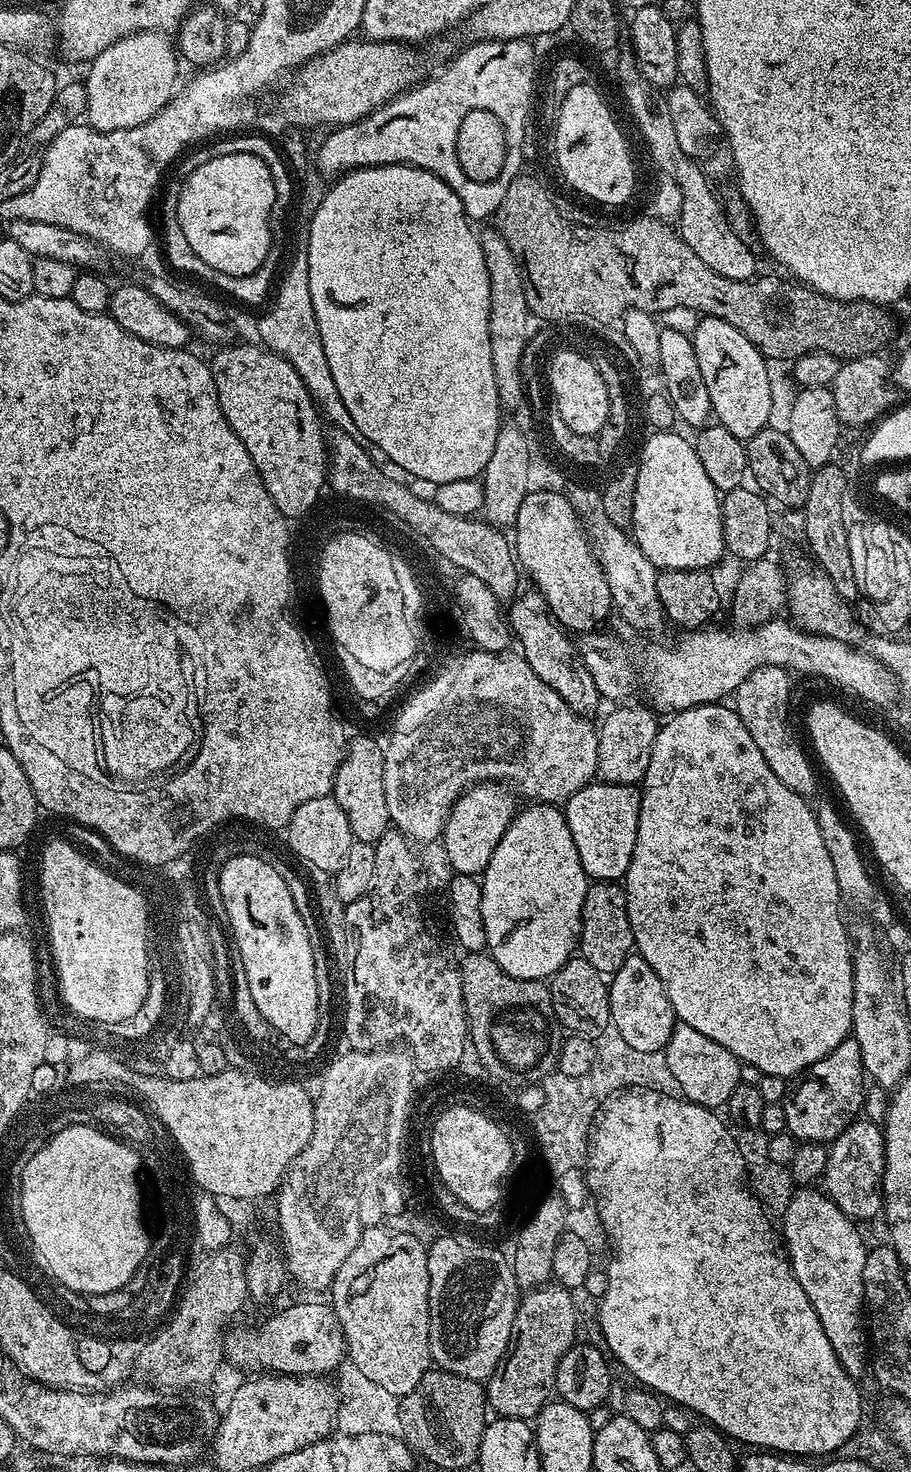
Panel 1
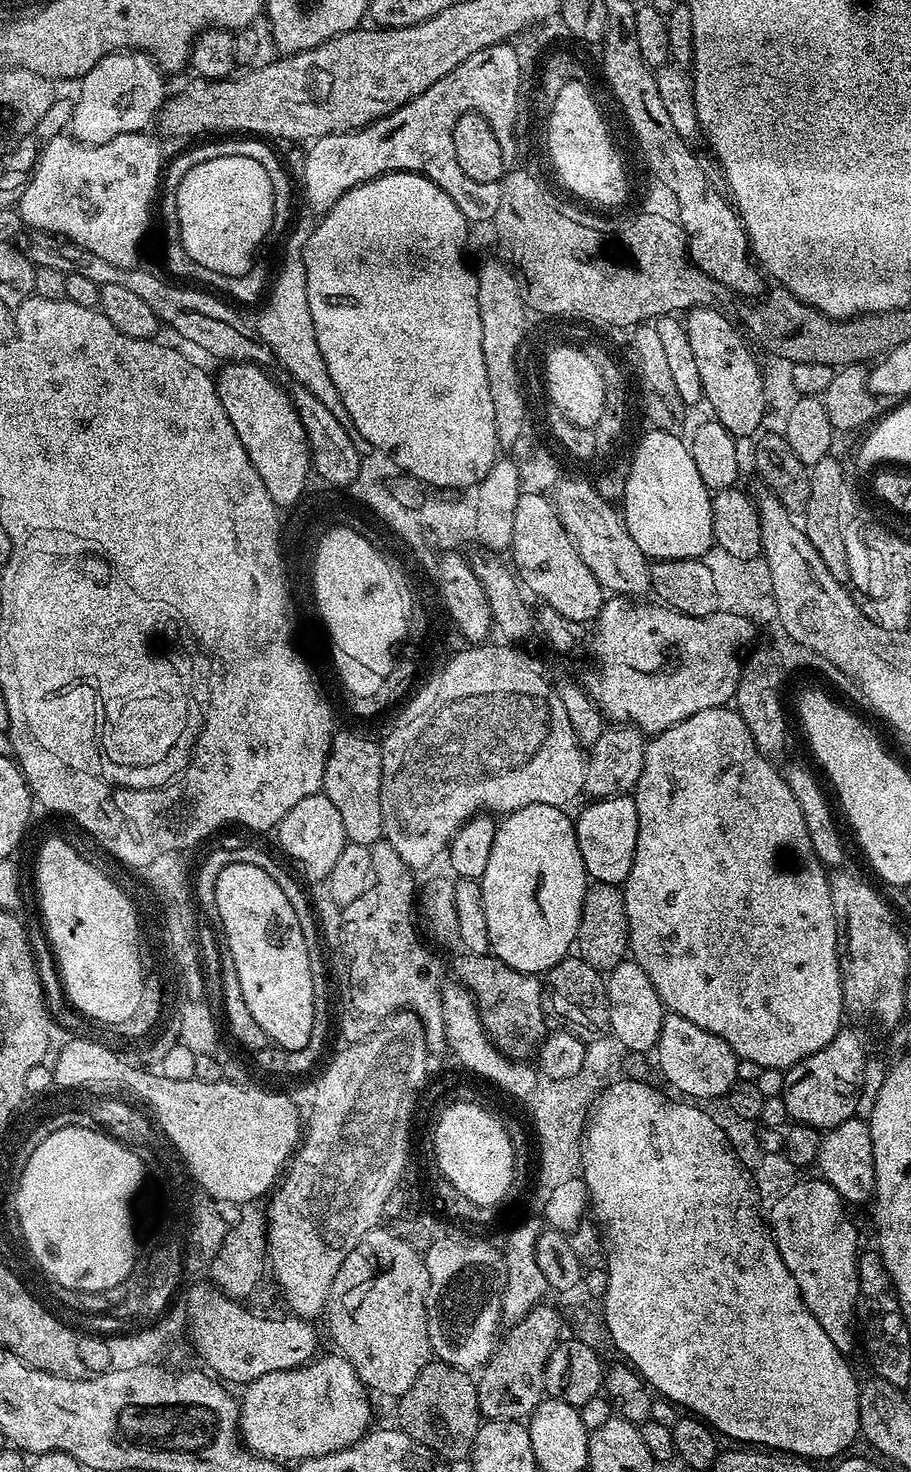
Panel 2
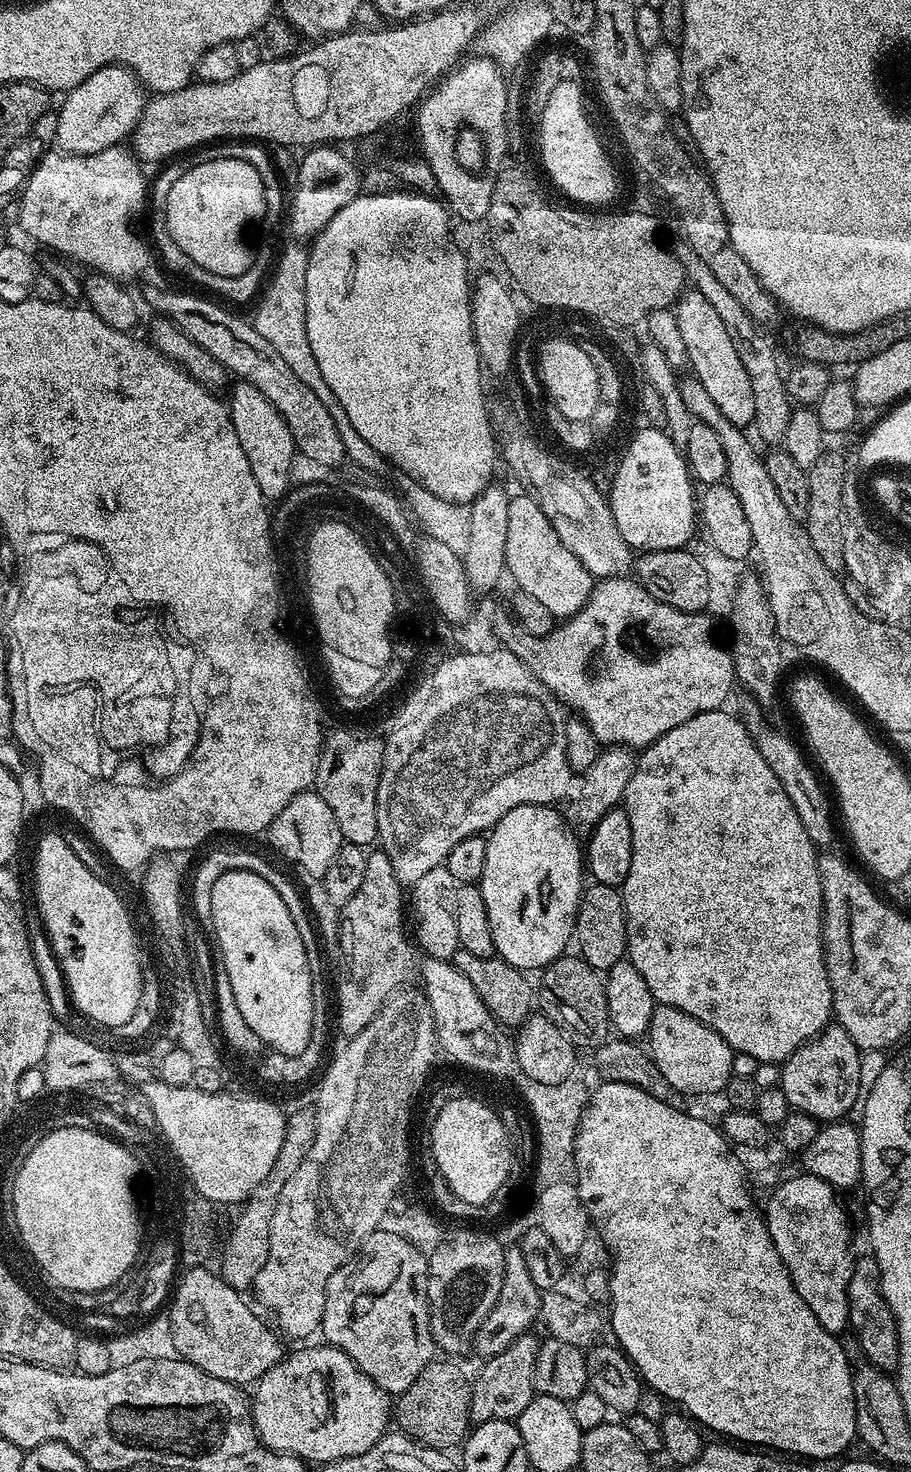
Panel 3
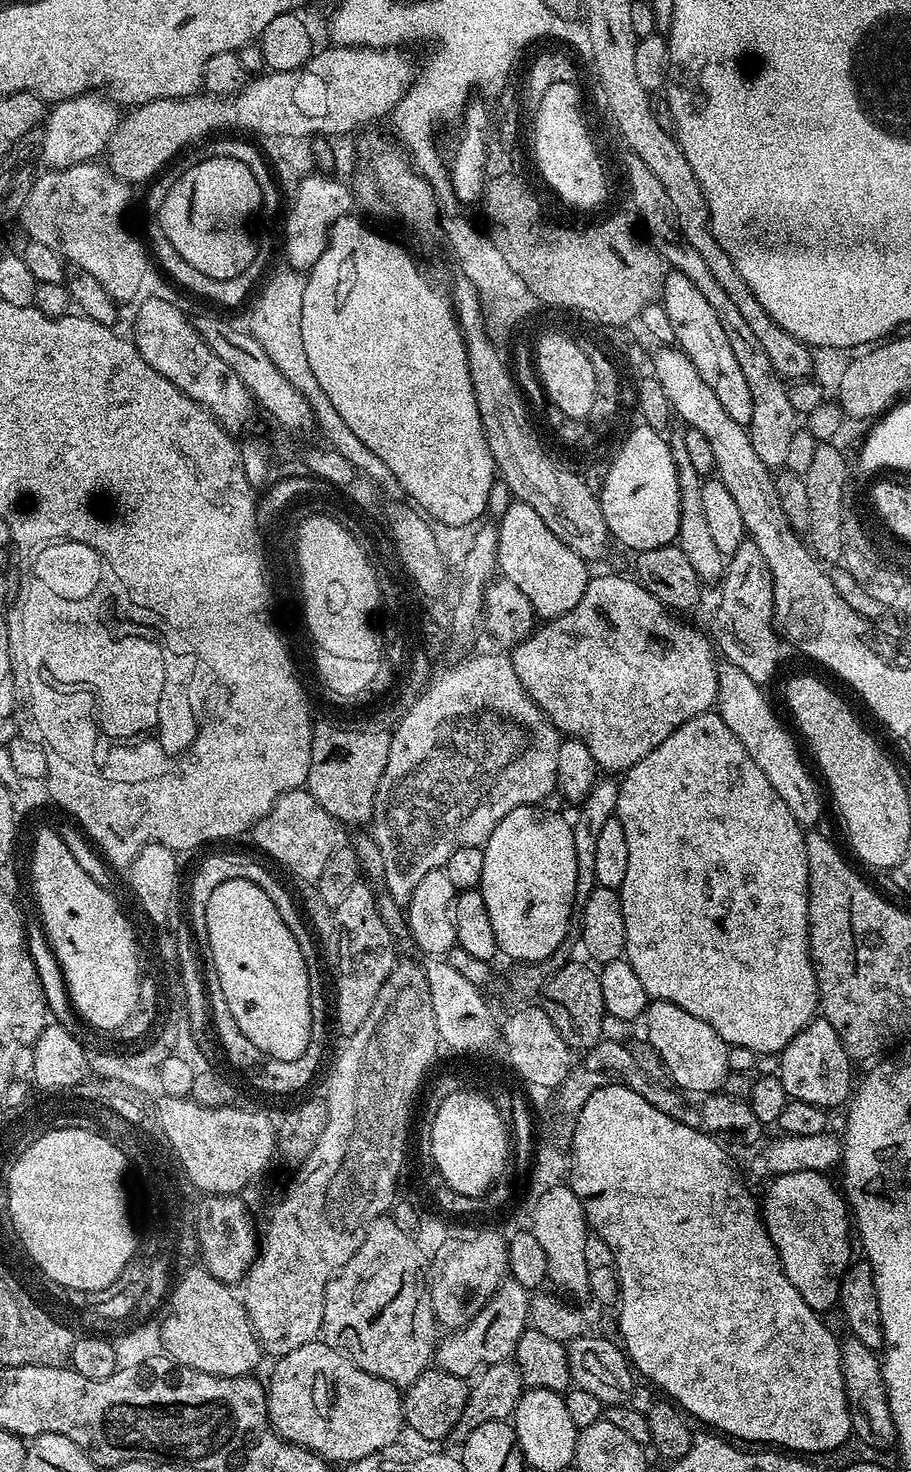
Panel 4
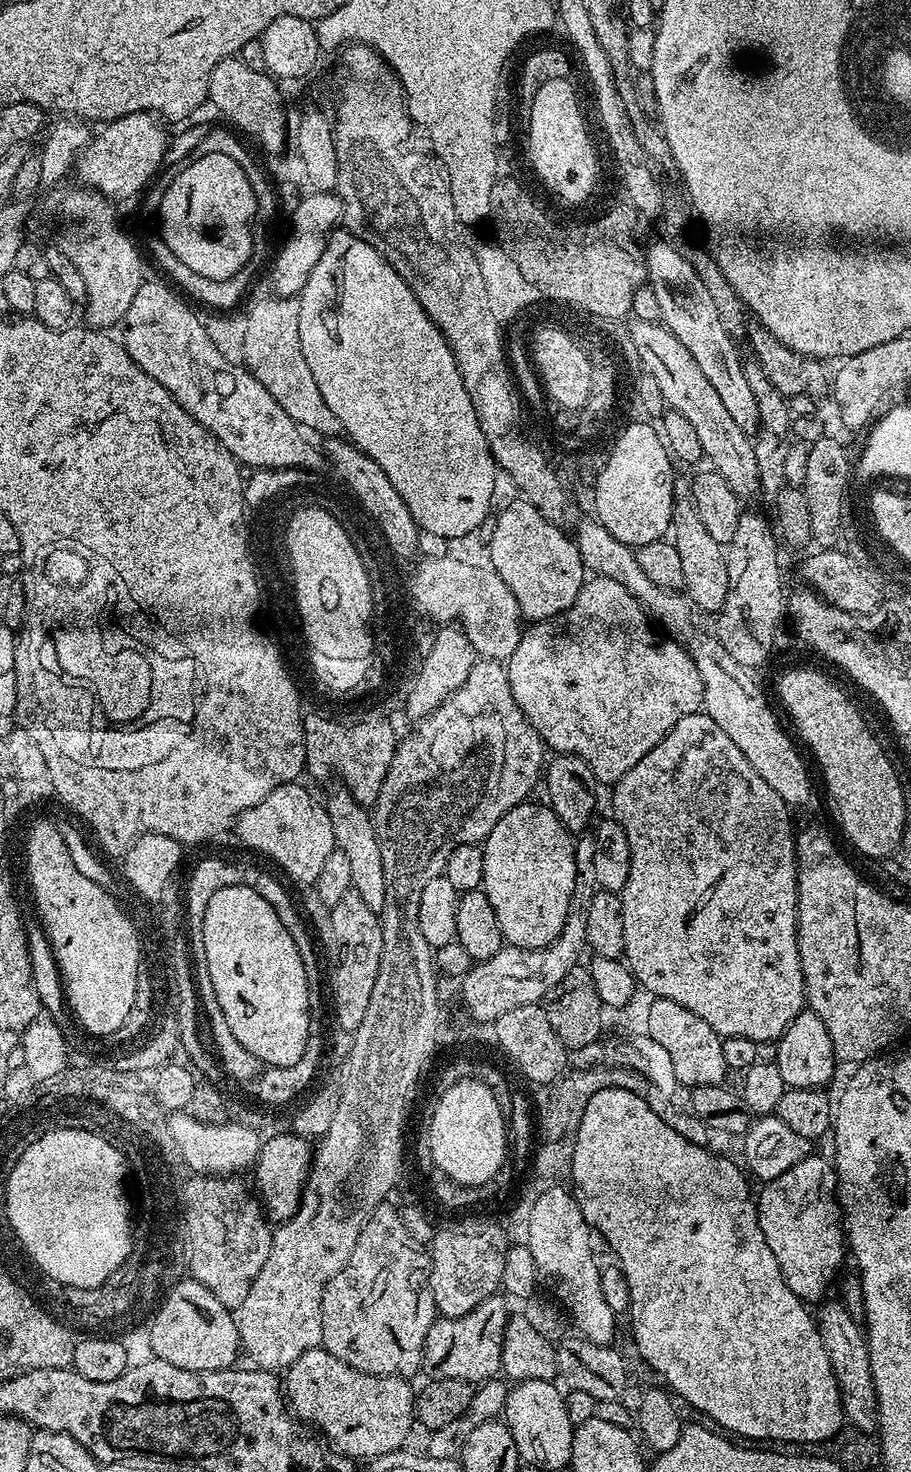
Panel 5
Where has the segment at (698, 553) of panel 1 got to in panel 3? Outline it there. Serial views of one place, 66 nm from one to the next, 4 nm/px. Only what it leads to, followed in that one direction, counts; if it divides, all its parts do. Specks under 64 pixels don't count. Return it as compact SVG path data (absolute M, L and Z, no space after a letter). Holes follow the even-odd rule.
M667 431L658 436L656 432L643 432L632 446L624 460L624 468L620 468L620 476L616 476L616 492L606 492L608 505L614 514L614 522L622 533L622 538L637 553L684 548L691 538L692 531L698 528L698 496L694 491L694 481L688 471L687 459L669 437Z

